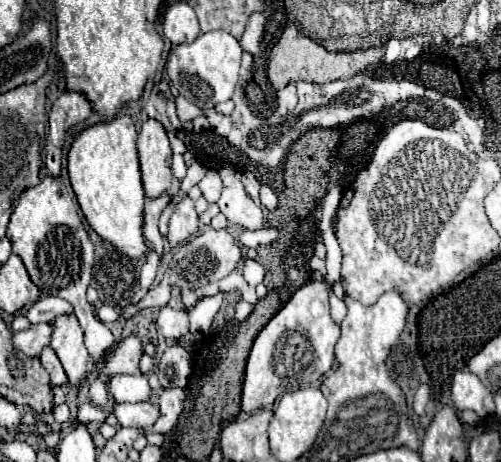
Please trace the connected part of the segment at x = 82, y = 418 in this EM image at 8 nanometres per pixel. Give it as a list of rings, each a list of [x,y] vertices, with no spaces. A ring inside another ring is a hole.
[[[90,402],[80,406],[77,412],[77,420],[82,423],[88,423],[92,421],[104,422],[109,413],[101,411],[99,416],[99,410],[96,406],[93,406]]]

